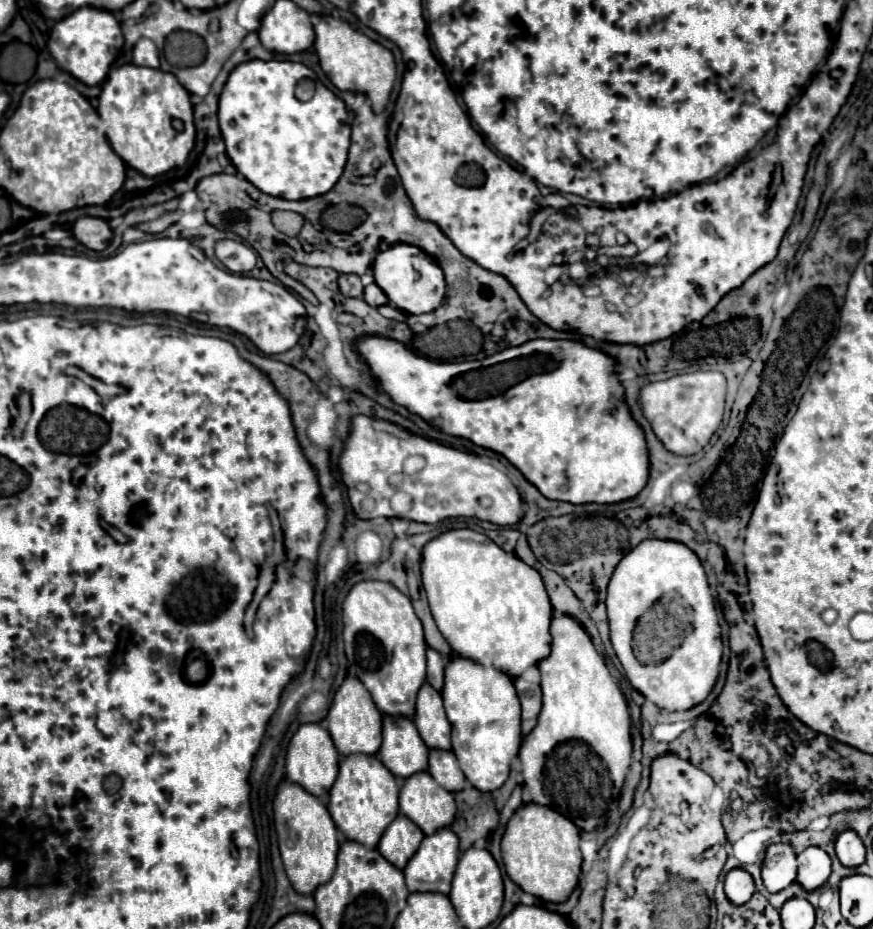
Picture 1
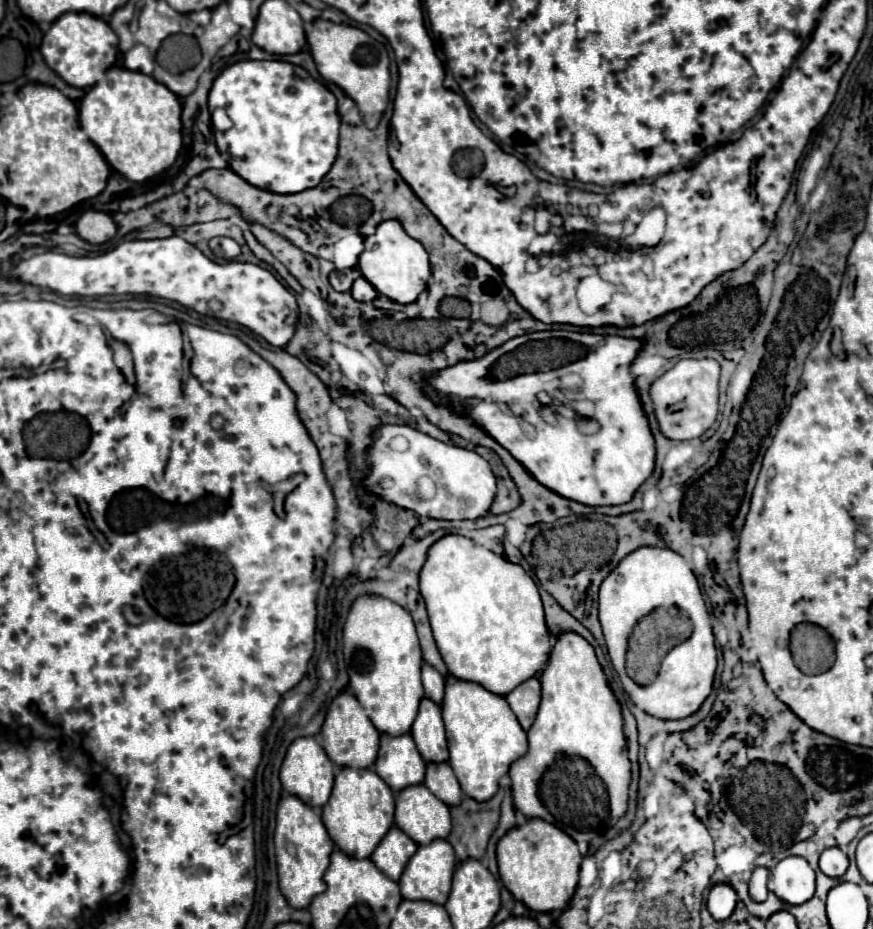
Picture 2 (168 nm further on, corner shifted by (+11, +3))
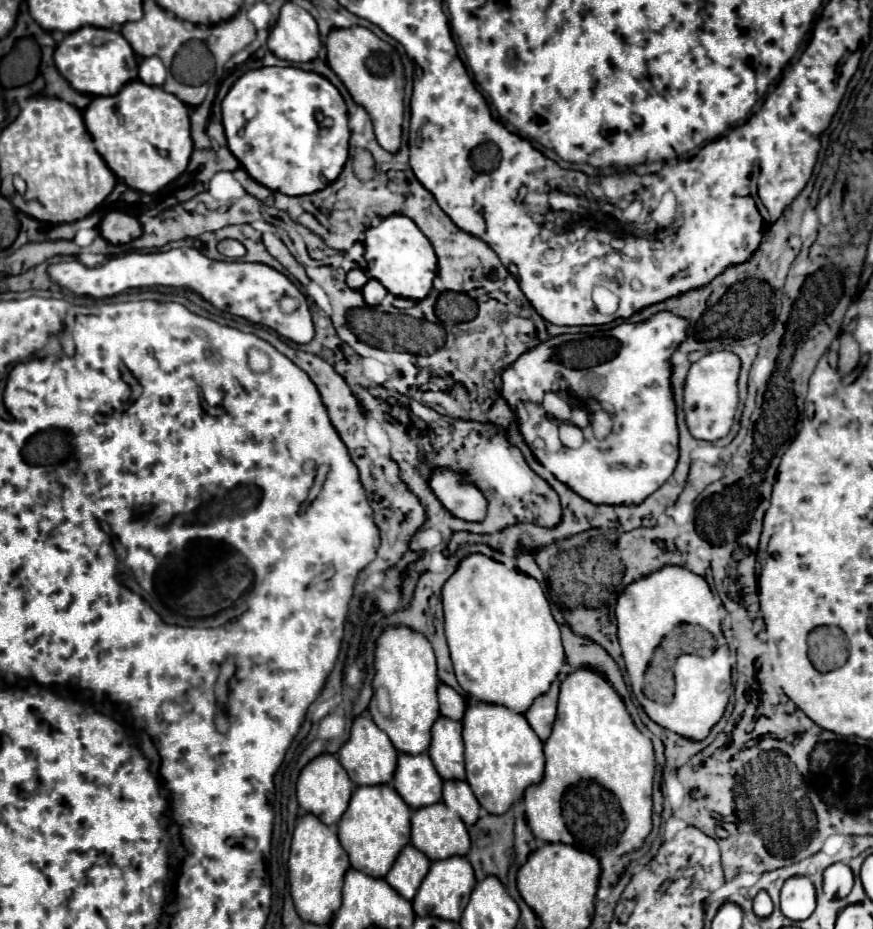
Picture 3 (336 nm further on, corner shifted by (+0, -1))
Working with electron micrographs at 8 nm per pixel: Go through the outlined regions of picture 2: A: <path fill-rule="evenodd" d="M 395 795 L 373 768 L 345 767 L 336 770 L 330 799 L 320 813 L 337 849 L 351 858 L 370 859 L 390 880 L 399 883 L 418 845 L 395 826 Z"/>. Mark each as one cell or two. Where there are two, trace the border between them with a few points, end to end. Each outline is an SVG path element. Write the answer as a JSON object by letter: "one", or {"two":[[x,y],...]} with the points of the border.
{"A":{"two":[[394,824],[381,838],[369,858]]}}

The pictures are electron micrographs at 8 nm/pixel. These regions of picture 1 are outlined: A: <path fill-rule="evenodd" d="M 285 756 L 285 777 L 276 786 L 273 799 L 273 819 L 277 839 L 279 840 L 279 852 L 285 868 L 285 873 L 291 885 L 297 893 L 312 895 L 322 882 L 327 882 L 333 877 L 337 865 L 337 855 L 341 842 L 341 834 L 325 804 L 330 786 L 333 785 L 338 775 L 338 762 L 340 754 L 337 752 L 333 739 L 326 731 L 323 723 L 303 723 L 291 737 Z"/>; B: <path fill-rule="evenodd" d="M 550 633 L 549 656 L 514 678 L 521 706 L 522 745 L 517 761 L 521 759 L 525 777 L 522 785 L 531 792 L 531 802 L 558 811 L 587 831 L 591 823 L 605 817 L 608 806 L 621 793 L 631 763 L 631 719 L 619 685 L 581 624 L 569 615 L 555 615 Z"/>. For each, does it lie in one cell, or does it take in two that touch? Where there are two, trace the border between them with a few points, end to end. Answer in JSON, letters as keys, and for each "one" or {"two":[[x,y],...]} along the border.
{"A":{"two":[[284,778],[300,784],[306,790],[322,799]]},"B":{"two":[[537,666],[541,706],[536,716],[536,722],[523,738]]}}

